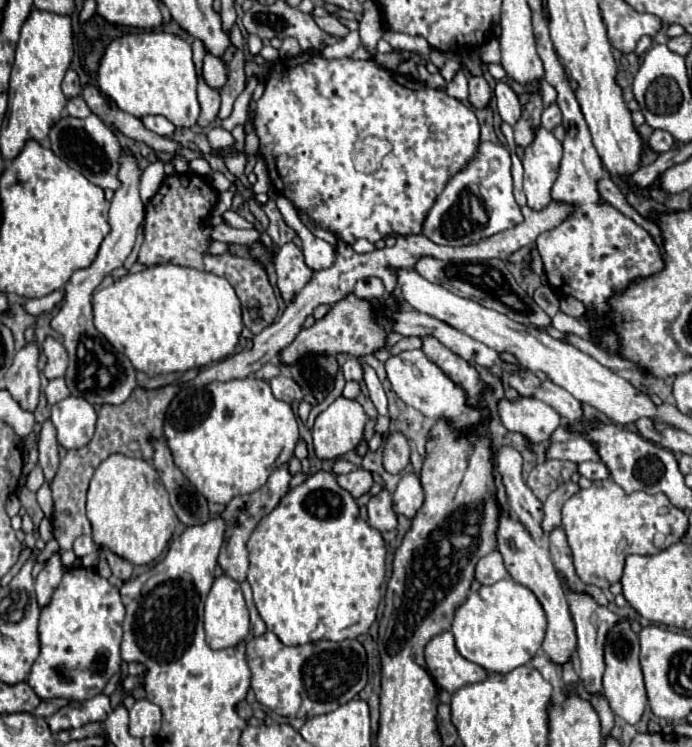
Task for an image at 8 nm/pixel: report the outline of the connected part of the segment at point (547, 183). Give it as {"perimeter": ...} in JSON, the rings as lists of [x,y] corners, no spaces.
{"perimeter":[[[543,125],[537,127],[535,141],[525,149],[525,195],[535,211],[551,203],[551,187],[557,179],[563,147]]]}

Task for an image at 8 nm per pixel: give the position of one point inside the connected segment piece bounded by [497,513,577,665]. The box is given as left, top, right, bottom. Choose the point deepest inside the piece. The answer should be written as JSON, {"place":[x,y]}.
{"place":[530,564]}

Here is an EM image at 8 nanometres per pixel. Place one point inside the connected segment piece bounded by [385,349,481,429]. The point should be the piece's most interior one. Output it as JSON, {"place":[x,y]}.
{"place":[418,382]}

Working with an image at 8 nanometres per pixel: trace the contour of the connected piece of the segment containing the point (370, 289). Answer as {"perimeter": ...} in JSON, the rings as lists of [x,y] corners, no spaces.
{"perimeter":[[[367,277],[367,279],[357,281],[353,293],[357,297],[361,297],[361,299],[373,299],[373,297],[381,299],[385,295],[385,287],[383,287],[383,283],[377,277]]]}

